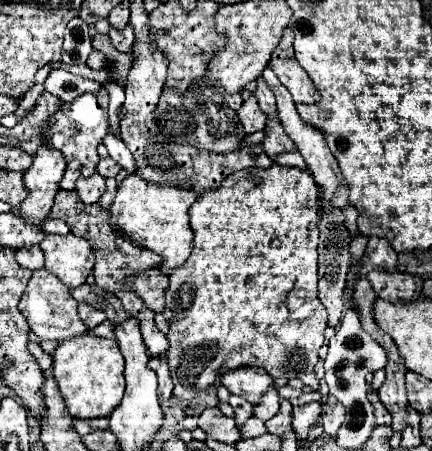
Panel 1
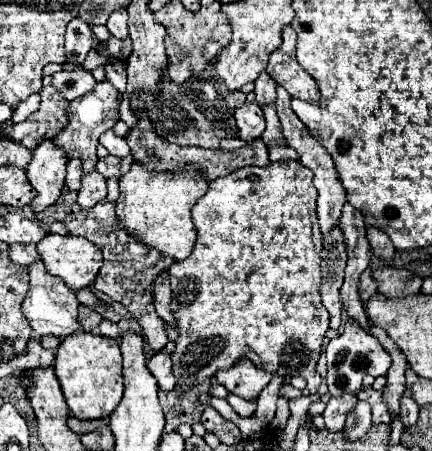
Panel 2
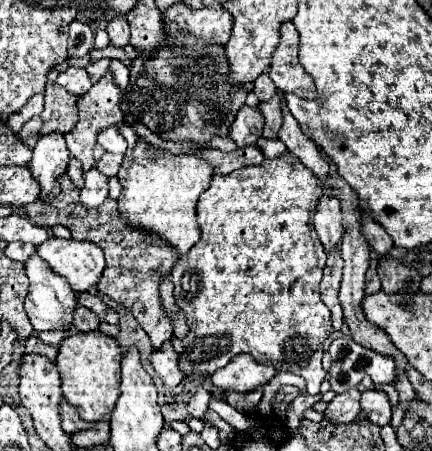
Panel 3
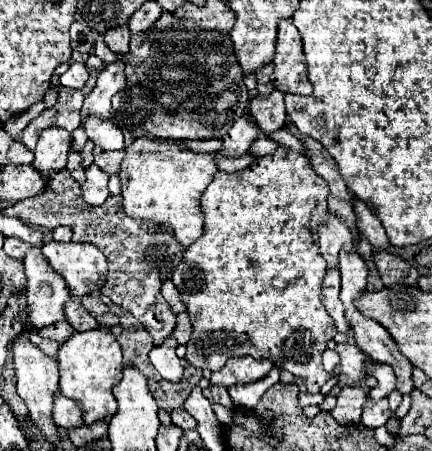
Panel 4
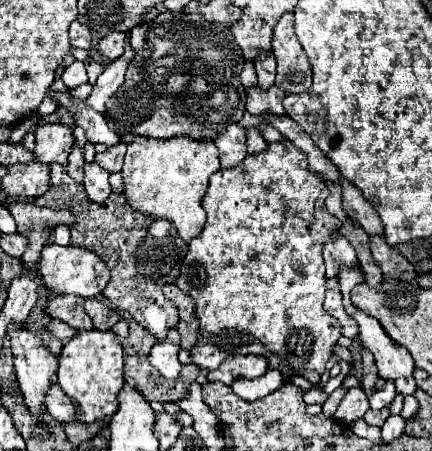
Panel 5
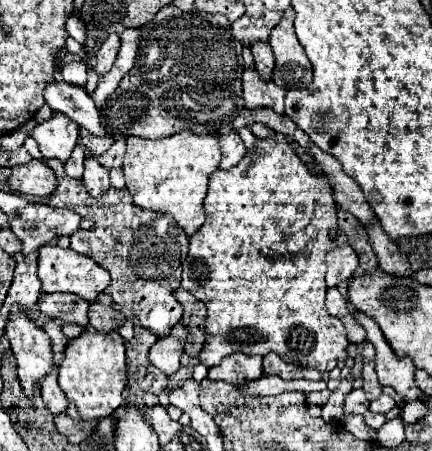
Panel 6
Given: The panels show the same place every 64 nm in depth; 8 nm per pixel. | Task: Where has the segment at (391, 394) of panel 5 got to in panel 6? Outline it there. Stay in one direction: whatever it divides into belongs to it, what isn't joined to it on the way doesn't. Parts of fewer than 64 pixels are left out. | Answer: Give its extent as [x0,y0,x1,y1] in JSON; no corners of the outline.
[370,394,394,414]

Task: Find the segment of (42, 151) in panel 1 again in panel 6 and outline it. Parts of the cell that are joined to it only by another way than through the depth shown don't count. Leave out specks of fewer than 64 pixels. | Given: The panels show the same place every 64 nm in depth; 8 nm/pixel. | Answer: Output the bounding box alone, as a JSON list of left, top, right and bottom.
[28,112,78,162]

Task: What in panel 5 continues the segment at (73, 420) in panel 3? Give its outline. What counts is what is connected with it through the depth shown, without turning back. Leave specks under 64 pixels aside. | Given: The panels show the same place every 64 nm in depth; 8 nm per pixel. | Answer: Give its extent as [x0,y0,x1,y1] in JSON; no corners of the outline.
[46,382,76,422]

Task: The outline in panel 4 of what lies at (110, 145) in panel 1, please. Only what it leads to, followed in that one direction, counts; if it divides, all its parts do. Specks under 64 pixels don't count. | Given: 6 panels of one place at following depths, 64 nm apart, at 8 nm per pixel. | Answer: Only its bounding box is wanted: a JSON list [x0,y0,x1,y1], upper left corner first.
[82,116,124,150]

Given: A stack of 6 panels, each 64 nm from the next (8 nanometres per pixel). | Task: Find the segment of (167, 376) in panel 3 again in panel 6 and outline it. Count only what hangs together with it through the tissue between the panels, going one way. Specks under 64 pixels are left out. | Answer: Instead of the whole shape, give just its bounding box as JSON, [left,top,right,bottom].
[150,324,188,374]

